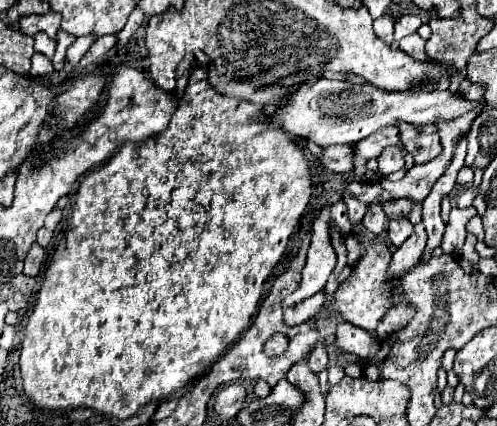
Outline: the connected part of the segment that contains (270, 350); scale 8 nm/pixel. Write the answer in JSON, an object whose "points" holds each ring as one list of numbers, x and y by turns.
{"points":[[279,334,279,336,273,336,273,338,267,342,265,352,267,352,269,356,277,356,277,354,283,354,285,348,287,348,287,340]]}

